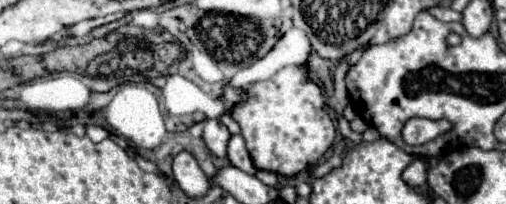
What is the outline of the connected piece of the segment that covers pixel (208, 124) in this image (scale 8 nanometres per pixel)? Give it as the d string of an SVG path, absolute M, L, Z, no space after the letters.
M206 119L204 121L204 143L216 157L226 157L226 143L230 139L230 133L226 125L222 125L218 119Z

